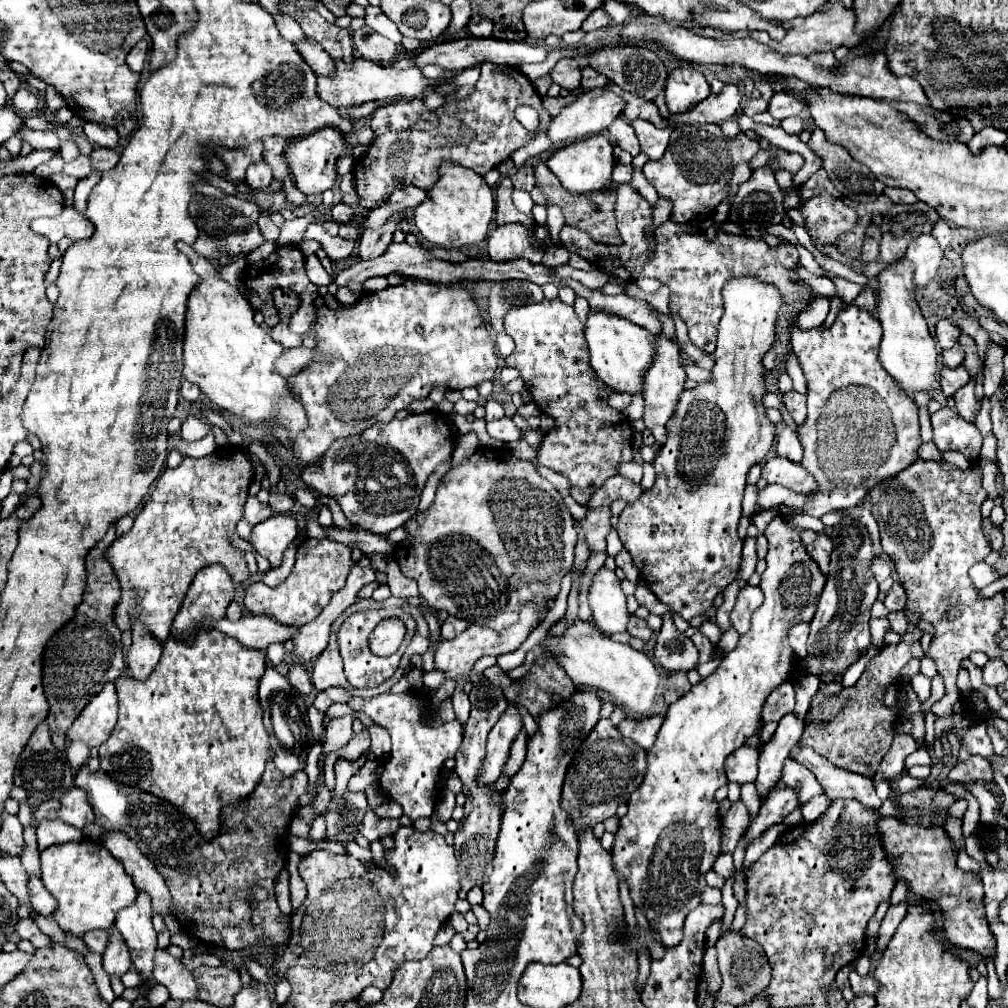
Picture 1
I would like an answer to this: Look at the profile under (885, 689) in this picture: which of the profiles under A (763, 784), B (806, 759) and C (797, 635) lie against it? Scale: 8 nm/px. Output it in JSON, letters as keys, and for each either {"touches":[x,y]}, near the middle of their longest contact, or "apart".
{"A":{"touches":[802,732]},"B":{"touches":[834,763]},"C":"apart"}

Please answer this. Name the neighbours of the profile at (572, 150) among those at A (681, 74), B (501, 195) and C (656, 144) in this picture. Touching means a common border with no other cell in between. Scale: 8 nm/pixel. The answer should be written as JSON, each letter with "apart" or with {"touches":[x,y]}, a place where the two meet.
{"A":"apart","B":"apart","C":"apart"}

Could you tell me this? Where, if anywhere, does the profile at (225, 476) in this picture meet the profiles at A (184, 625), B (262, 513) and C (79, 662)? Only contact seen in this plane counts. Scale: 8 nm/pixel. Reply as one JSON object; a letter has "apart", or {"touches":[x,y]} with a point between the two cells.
{"A":{"touches":[190,584]},"B":{"touches":[244,506]},"C":{"touches":[118,581]}}

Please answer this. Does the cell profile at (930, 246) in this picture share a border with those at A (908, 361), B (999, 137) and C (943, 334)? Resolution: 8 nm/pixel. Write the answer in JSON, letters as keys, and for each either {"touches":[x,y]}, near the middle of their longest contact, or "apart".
{"A":{"touches":[913,271]},"B":"apart","C":"apart"}

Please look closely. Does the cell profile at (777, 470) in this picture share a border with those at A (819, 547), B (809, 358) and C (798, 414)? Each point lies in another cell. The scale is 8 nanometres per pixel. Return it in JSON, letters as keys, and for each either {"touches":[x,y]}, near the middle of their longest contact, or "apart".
{"A":"apart","B":{"touches":[797,491]},"C":"apart"}

